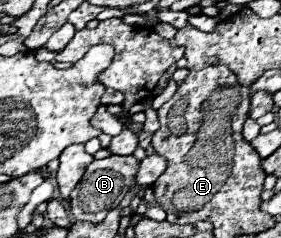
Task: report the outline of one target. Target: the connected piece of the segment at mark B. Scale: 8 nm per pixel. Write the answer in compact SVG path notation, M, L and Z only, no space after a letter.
M109 156L103 160L93 160L85 174L83 180L73 188L71 192L71 214L75 216L75 220L87 220L87 222L103 222L105 214L119 206L121 198L127 194L131 180L135 178L139 168L139 162L135 160L135 156Z

